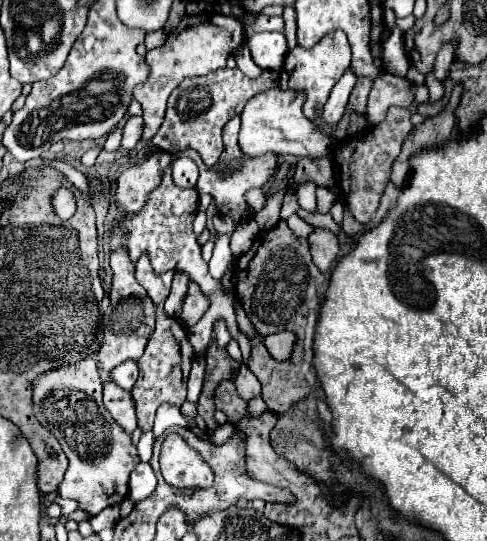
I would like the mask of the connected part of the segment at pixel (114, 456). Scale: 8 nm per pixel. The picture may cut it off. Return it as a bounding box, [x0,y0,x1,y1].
[32,364,140,518]

